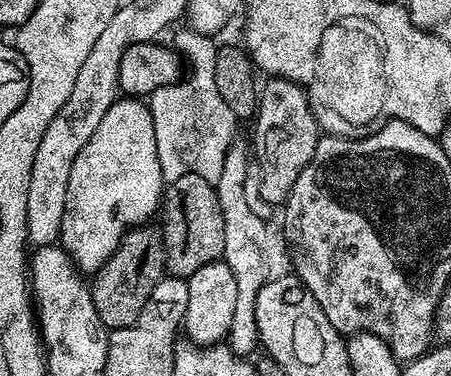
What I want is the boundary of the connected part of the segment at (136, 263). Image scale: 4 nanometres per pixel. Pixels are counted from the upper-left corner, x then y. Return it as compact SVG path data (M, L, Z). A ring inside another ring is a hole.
M137 226L125 235L115 253L96 271L94 278L97 279L91 282L95 310L99 320L110 331L127 328L139 320L151 292L155 292L155 284L166 277L165 252L165 237L157 226Z

